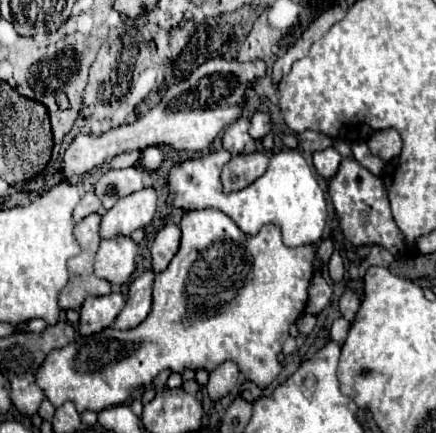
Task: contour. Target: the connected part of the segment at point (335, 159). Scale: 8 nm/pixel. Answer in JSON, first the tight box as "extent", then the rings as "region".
{"extent":[313,147,343,179],"region":[[[333,147],[313,153],[313,167],[315,167],[317,175],[321,175],[323,179],[331,179],[337,173],[341,161],[343,161],[343,157]]]}

